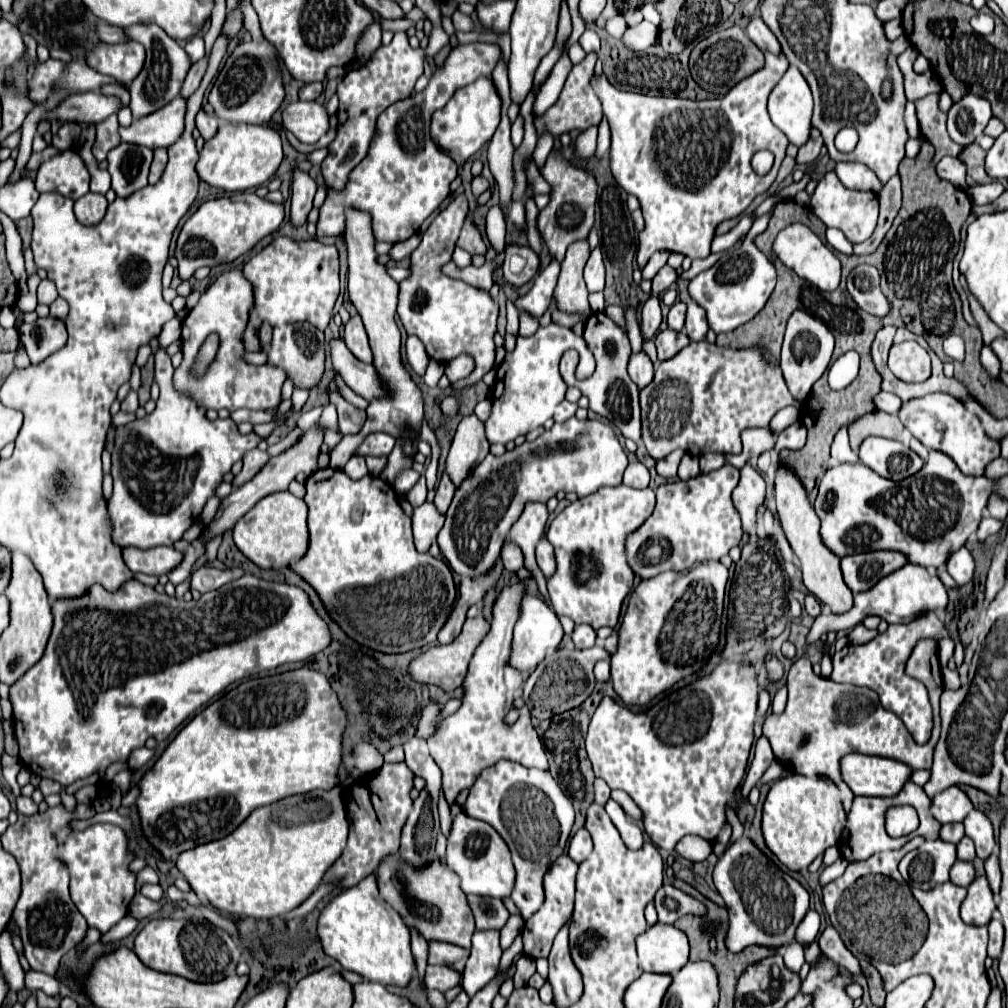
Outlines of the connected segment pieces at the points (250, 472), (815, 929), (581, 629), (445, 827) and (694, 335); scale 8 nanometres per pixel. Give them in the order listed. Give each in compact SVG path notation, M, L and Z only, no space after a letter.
M253 449L253 453L247 453L247 457L243 457L243 471L235 477L233 485L243 485L249 479L253 479L269 463L269 459L271 455L261 449Z
M809 909L795 931L795 941L801 947L809 947L815 941L817 933L819 933L819 915L815 909Z
M575 625L573 631L573 643L577 649L587 649L593 647L597 643L597 635L595 629L591 625Z
M441 795L441 801L439 801L439 817L441 817L441 833L445 837L449 837L451 823L453 823L453 815L451 815L451 809L449 809L447 801L443 799L443 795Z
M689 301L685 331L687 331L687 335L689 335L691 341L705 339L705 333L709 331L709 325L705 321L705 309L701 309L701 305L697 305L695 301Z

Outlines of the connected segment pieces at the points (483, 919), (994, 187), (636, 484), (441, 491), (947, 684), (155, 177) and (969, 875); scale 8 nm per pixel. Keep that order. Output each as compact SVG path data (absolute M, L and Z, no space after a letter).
M469 895L469 905L475 915L477 929L487 931L487 929L503 929L503 925L509 919L509 911L505 909L503 901L493 901L491 897L473 897Z
M991 181L987 185L975 185L969 189L969 197L975 205L987 205L993 203L1001 193L1005 191L1005 187L999 181Z
M629 465L625 469L625 477L623 477L623 483L627 487L633 487L633 489L645 489L649 485L649 471L645 465Z
M445 471L445 473L441 475L441 479L439 479L437 495L435 495L435 505L437 505L437 509L439 509L441 513L447 511L447 507L449 507L449 503L451 503L451 499L453 499L453 493L455 493L455 485L453 485L453 481L449 479L449 473Z
M942 667L943 670L943 683L945 688L957 690L961 687L961 679L957 670L951 670L948 667Z
M157 149L153 163L151 163L151 173L149 173L149 183L157 183L167 167L167 149Z
M957 861L951 869L951 883L961 885L961 887L969 887L975 879L975 867L973 863L967 861Z

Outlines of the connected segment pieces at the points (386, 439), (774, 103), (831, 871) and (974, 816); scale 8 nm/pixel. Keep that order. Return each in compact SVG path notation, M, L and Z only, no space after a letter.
M371 433L361 447L357 449L359 455L373 455L373 457L381 457L381 455L389 455L395 447L395 437L391 437L389 433Z
M789 67L771 91L769 115L773 125L781 129L793 145L803 147L809 141L813 129L813 95L799 69Z
M841 857L841 859L837 859L833 865L825 867L825 869L823 869L823 873L821 873L821 885L827 885L831 879L837 879L837 877L841 877L841 875L845 873L847 865L849 865L849 861Z
M973 809L969 817L965 817L963 825L965 825L965 835L975 841L977 857L985 861L995 849L995 831L993 831L989 817L983 811Z

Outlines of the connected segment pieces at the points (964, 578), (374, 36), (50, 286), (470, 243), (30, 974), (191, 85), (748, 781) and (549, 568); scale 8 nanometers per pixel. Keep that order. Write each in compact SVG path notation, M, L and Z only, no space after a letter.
M963 547L957 553L953 553L953 557L949 557L949 565L947 565L949 575L959 583L959 585L967 585L973 581L973 573L975 573L975 561L973 555Z
M375 21L373 25L369 25L365 29L365 33L363 33L363 37L361 37L359 45L357 45L357 61L365 63L365 59L379 47L381 47L381 27Z
M43 279L37 289L37 301L50 305L58 297L55 284L49 279Z
M469 211L465 218L465 223L462 227L457 245L469 253L476 253L485 256L487 253L487 247L481 238L478 229L473 224L471 215L471 211Z
M29 969L29 971L25 973L25 985L27 985L27 989L29 989L31 993L35 993L37 989L41 989L41 991L45 991L45 993L51 995L51 997L57 997L57 995L59 995L59 985L57 985L55 977L43 975L43 973L33 971L33 969Z
M205 55L203 59L199 59L197 63L191 65L191 69L189 69L189 73L187 73L187 79L185 79L185 85L183 85L183 89L181 89L181 95L183 95L183 97L189 97L189 95L195 93L195 89L199 87L201 79L203 79L203 75L205 75L205 71L207 71L207 63L209 63L209 55Z
M761 737L755 745L755 755L753 755L753 761L751 761L751 767L749 767L749 773L741 785L741 801L747 801L747 795L749 791L759 783L761 775L767 771L767 767L775 761L775 755L771 751L771 745L765 737Z
M541 539L539 545L537 545L537 565L539 569L543 571L545 579L553 577L555 571L557 571L557 561L555 561L555 553L553 553L553 547L549 545L547 539Z

